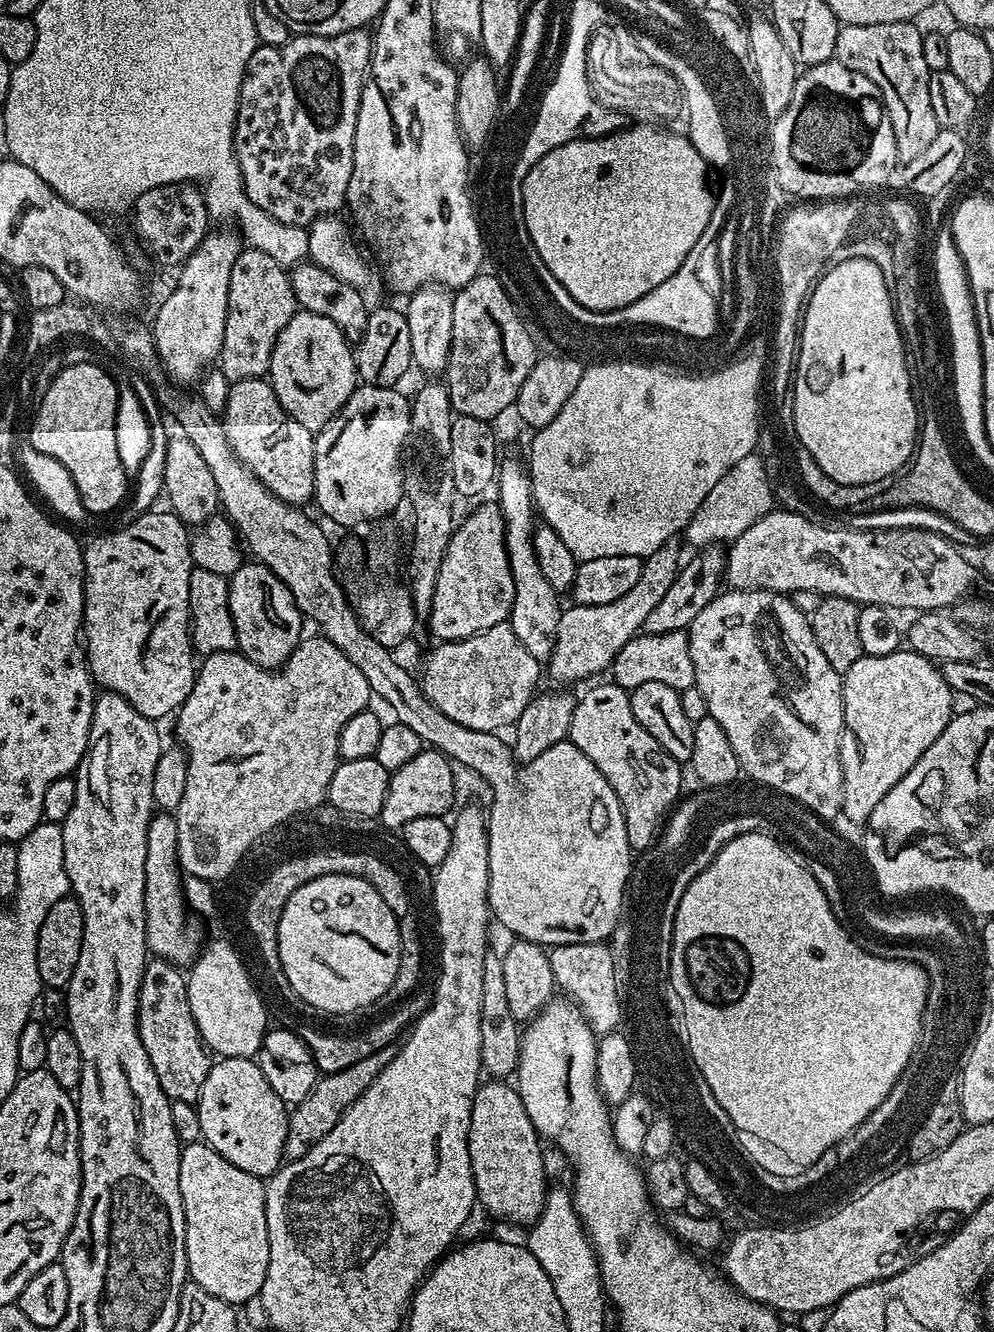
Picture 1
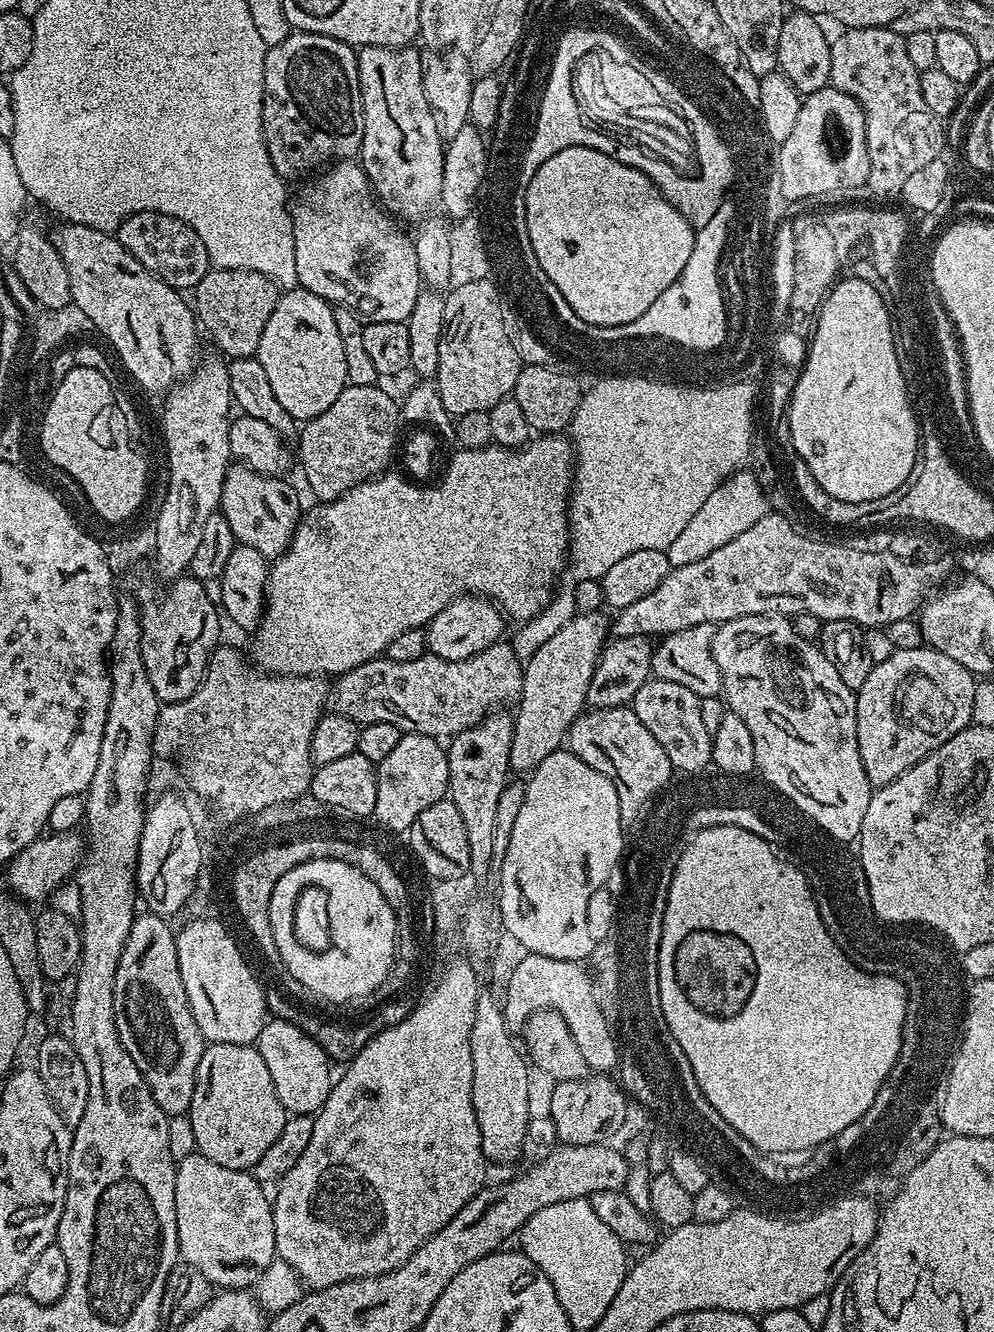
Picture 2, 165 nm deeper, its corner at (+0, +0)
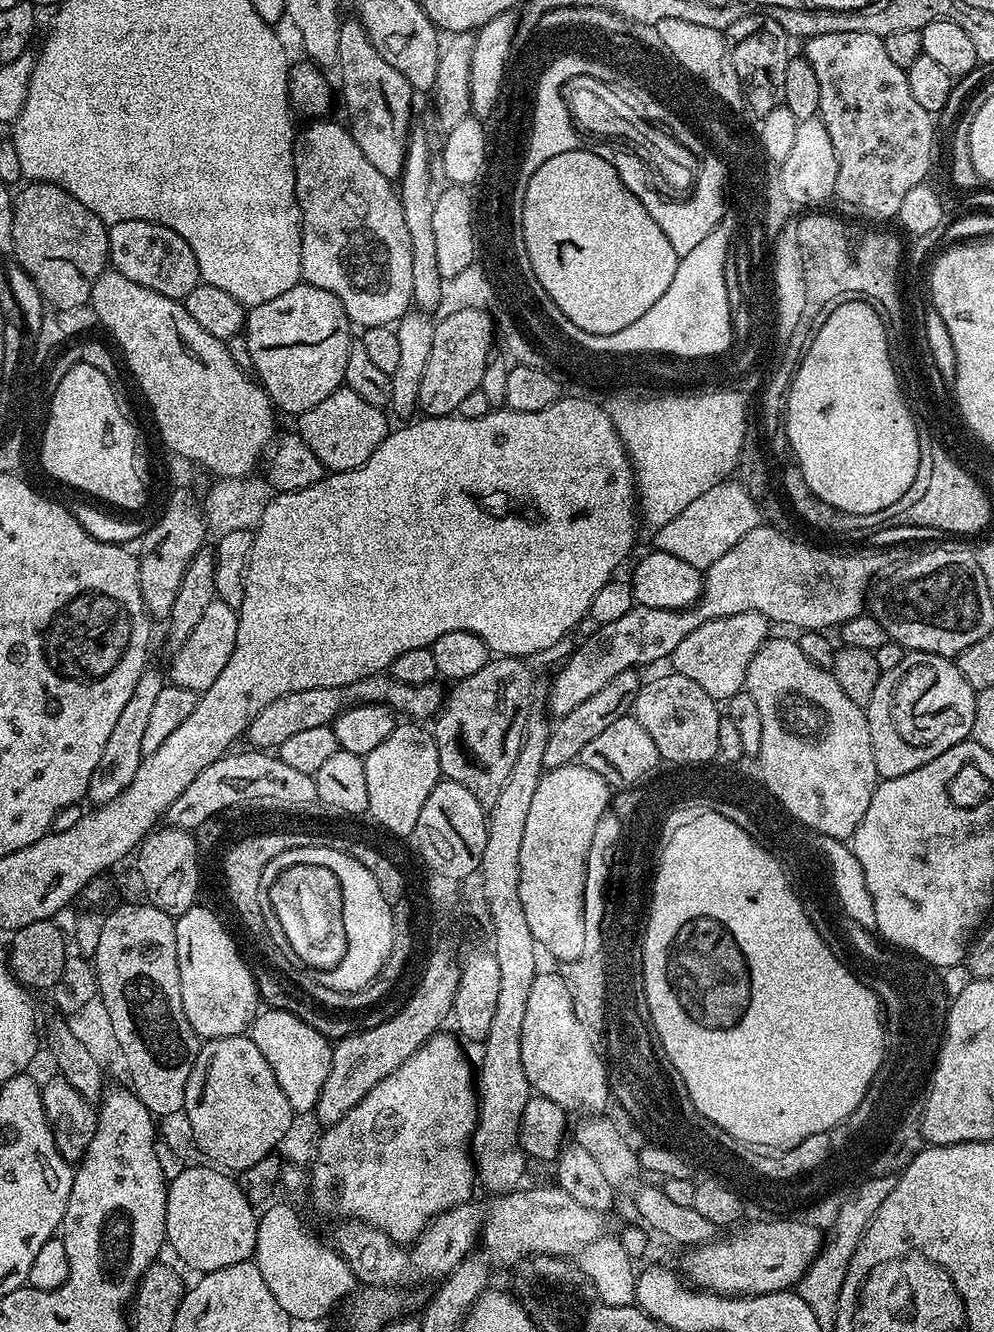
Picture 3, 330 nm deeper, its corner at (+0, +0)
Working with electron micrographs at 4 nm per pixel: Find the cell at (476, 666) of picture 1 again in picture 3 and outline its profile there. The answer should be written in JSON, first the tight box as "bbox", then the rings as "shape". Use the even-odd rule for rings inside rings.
{"bbox":[246,674,445,750],"shape":[[[387,674],[367,676],[350,686],[341,688],[323,688],[322,690],[294,690],[294,694],[282,694],[282,698],[274,698],[254,722],[250,722],[246,733],[251,747],[256,750],[276,750],[290,734],[298,734],[302,730],[311,730],[313,726],[331,725],[337,716],[342,715],[353,704],[387,704],[393,712],[416,722],[435,717],[440,711],[445,699],[445,689],[439,688],[439,683],[433,682],[422,686],[410,686],[393,680]]]}

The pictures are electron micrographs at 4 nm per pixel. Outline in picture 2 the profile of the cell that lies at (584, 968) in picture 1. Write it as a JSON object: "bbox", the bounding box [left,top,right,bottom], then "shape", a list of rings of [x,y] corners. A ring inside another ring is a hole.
{"bbox":[502,952,618,1074],"shape":[[[533,952],[521,957],[513,966],[502,995],[504,1020],[509,1029],[523,1029],[529,1016],[540,1009],[556,1011],[566,1020],[570,1034],[582,1050],[589,1069],[596,1074],[611,1073],[618,1063],[612,1057],[612,1040],[608,1040],[608,1028],[604,1028],[604,1020],[600,1020],[600,1012],[596,1012],[596,1004],[592,1004],[596,999],[595,983],[593,978],[588,977],[585,965],[574,960],[546,958]]]}

